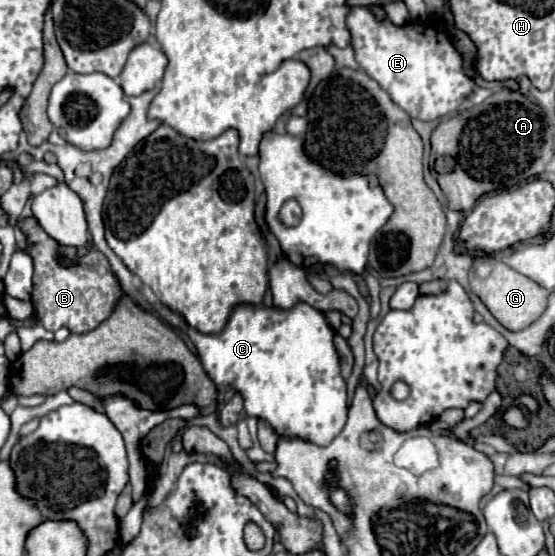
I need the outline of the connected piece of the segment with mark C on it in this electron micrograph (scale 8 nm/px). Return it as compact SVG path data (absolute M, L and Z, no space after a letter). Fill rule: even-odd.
M300 302L288 310L276 306L240 304L232 310L226 326L218 334L202 334L190 326L184 328L192 340L200 364L218 390L236 390L244 400L248 418L262 418L282 438L302 438L318 446L330 444L342 432L348 416L346 382L340 374L340 356L334 346L334 330L326 316L316 308Z

